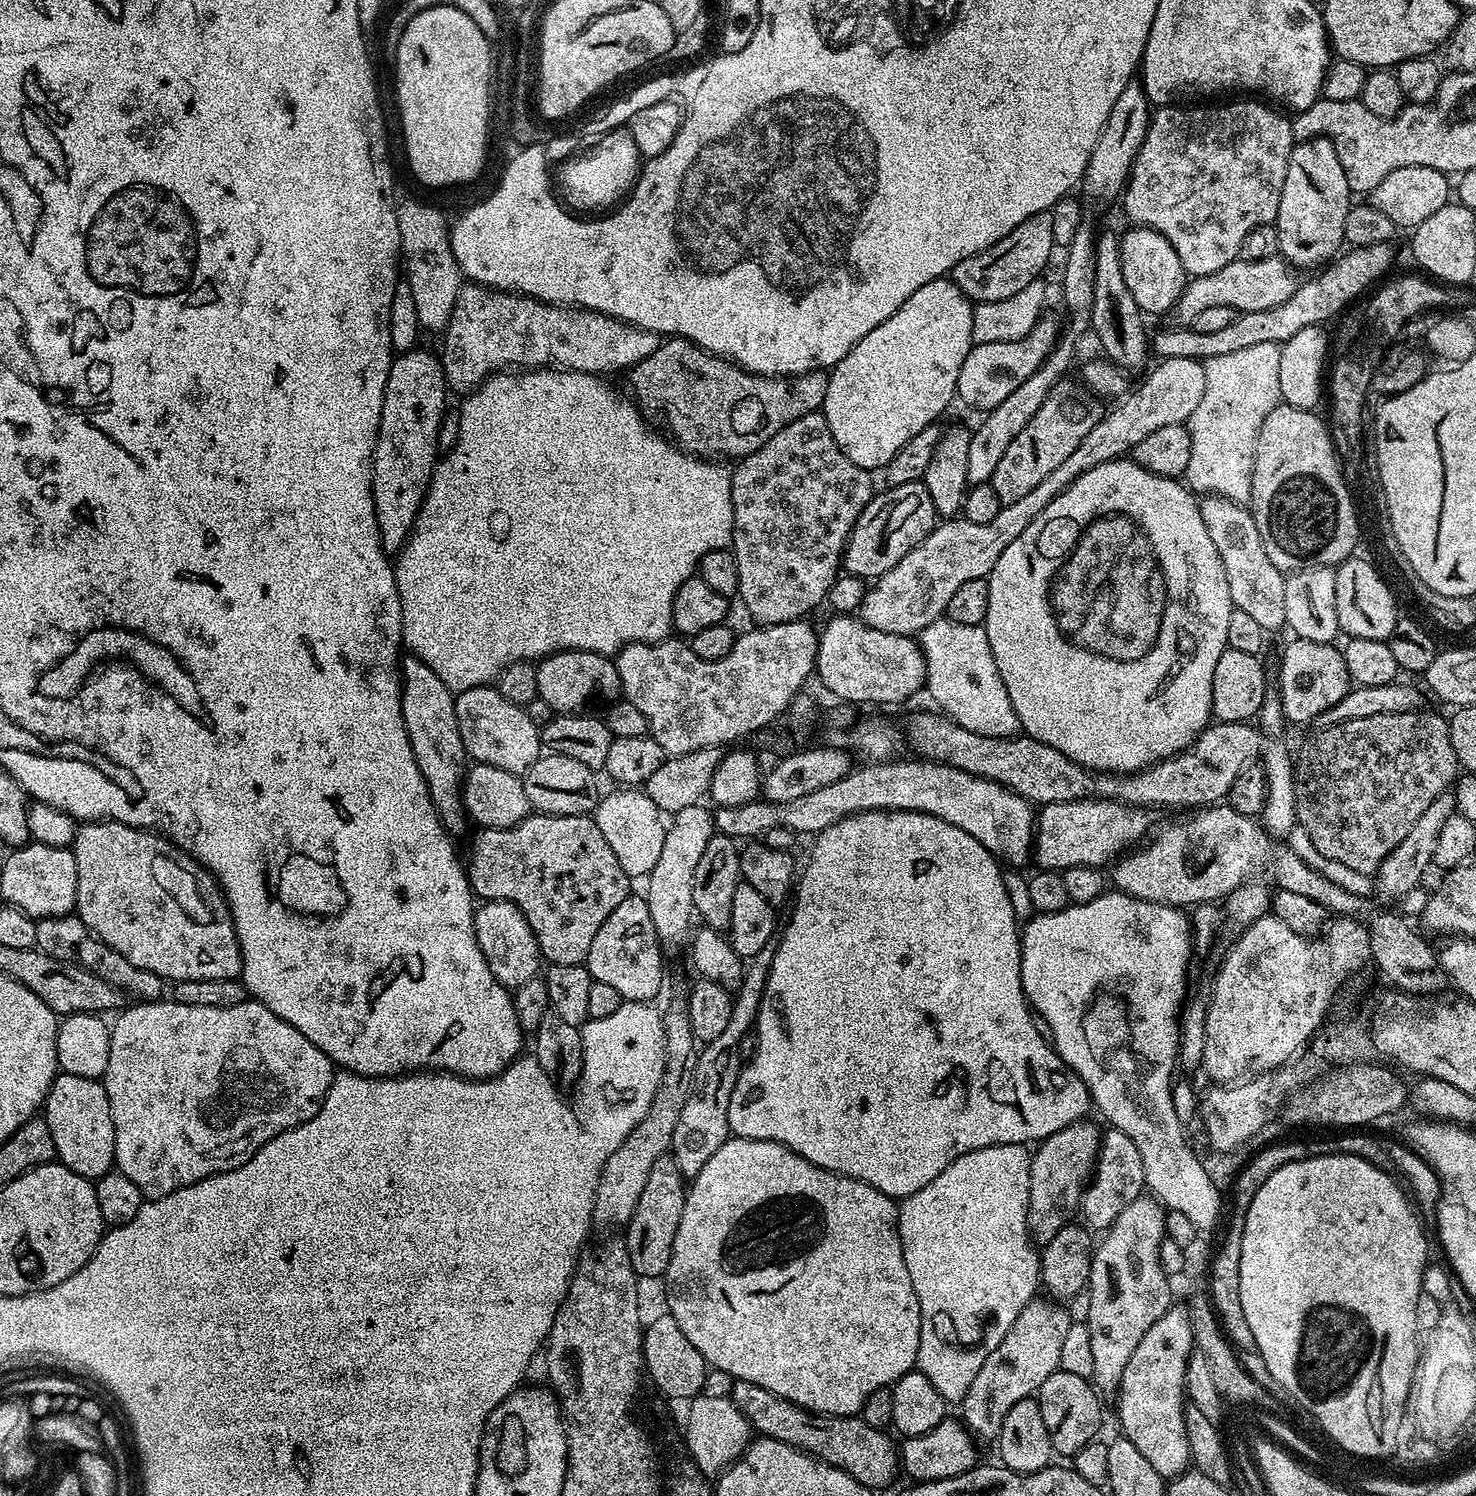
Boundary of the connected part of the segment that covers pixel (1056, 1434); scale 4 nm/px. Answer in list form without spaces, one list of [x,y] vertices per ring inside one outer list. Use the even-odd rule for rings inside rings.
[[[1057,1370],[1042,1382],[1038,1393],[1042,1422],[1046,1422],[1046,1431],[1052,1443],[1053,1453],[1075,1457],[1082,1446],[1091,1444],[1097,1439],[1100,1428],[1100,1419],[1104,1412],[1100,1409],[1101,1393],[1097,1392],[1091,1379],[1078,1378],[1078,1374],[1066,1374]]]

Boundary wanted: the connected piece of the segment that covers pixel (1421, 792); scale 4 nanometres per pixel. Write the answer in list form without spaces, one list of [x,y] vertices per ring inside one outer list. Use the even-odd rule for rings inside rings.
[[[1417,710],[1414,712],[1395,712],[1394,714],[1373,714],[1370,718],[1354,718],[1350,722],[1342,722],[1338,726],[1319,729],[1308,740],[1308,745],[1297,755],[1294,760],[1294,771],[1296,774],[1296,818],[1299,827],[1304,827],[1304,832],[1308,835],[1310,843],[1316,847],[1316,852],[1320,856],[1325,856],[1328,860],[1333,860],[1336,864],[1341,864],[1344,868],[1349,868],[1352,872],[1361,872],[1362,875],[1371,877],[1380,869],[1380,864],[1398,846],[1404,838],[1414,830],[1414,822],[1426,814],[1426,806],[1434,802],[1434,798],[1441,796],[1443,792],[1449,791],[1458,779],[1458,765],[1454,746],[1450,746],[1450,730],[1448,720],[1440,717],[1436,712],[1424,712]]]

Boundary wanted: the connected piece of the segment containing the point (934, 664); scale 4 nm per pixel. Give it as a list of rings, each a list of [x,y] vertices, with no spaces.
[[[941,618],[926,626],[918,636],[926,658],[926,692],[931,703],[958,726],[987,736],[1015,736],[1021,731],[1020,720],[1014,714],[1010,694],[998,674],[986,630],[981,625],[962,626]]]

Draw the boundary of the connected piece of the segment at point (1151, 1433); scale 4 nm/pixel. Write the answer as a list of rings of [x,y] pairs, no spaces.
[[[1182,1307],[1169,1308],[1138,1342],[1126,1370],[1118,1393],[1116,1412],[1120,1415],[1119,1431],[1138,1446],[1138,1451],[1150,1461],[1150,1466],[1165,1478],[1175,1478],[1189,1471],[1190,1446],[1186,1442],[1184,1408],[1187,1362],[1194,1351],[1192,1327],[1187,1311]]]

